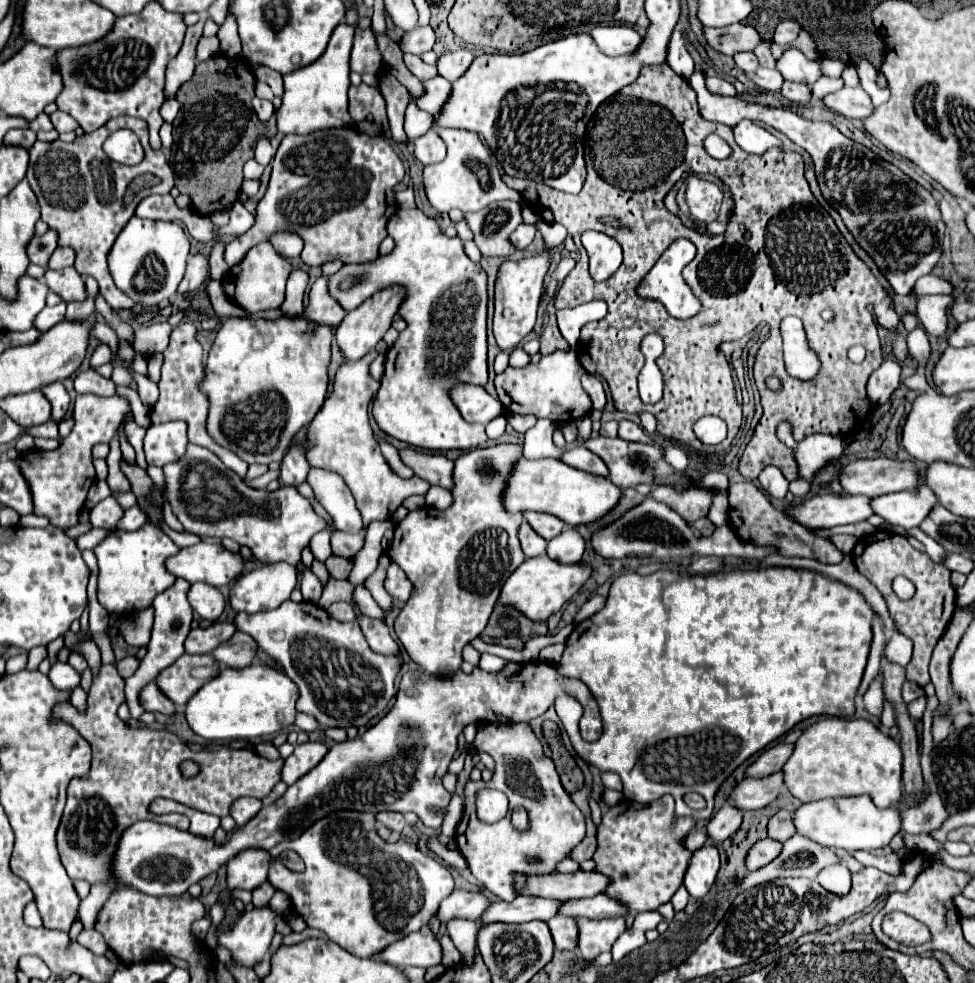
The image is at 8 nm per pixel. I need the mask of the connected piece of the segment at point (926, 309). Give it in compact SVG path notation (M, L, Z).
M916 296L916 314L930 336L944 336L948 330L948 312L952 296Z

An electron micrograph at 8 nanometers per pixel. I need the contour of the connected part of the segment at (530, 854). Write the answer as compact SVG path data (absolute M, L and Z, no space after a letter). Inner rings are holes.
M526 722L520 724L508 724L508 726L482 726L476 734L474 740L474 748L490 754L496 762L496 772L492 776L490 782L468 782L466 790L464 790L464 798L466 798L466 808L464 808L464 816L456 828L456 844L458 850L462 852L462 856L466 858L474 878L478 882L482 882L492 894L500 896L504 902L512 902L516 896L520 896L514 888L516 876L544 876L544 874L556 874L556 864L562 862L564 858L570 856L570 852L584 840L586 836L586 822L584 822L584 814L580 812L580 808L572 802L570 794L564 790L564 786L560 784L558 772L554 768L554 762L550 758L544 756L542 752L542 744L540 740L534 736L532 728ZM482 788L496 788L500 792L504 792L510 800L510 810L512 806L524 806L528 810L530 816L530 830L528 832L518 832L512 822L510 822L510 814L506 814L502 820L494 822L494 824L486 824L482 820L478 820L476 816L476 794ZM530 858L538 858L540 862L530 864Z

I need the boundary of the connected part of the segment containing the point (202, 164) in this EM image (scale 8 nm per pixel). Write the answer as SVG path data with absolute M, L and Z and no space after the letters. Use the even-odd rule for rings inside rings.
M210 58L196 66L194 76L184 82L176 94L182 108L174 120L170 166L174 170L176 188L190 196L194 212L202 216L232 208L242 186L242 166L254 156L254 146L266 132L266 126L258 120L250 104L252 72L242 58L238 60L236 72L236 76L228 78L226 68L220 72L216 58Z

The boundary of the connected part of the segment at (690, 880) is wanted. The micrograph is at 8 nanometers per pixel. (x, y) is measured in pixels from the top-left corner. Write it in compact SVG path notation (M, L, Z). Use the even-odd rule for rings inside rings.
M704 844L700 850L694 852L684 878L684 886L688 888L692 898L702 898L708 894L718 874L718 866L720 866L720 858L716 846Z

